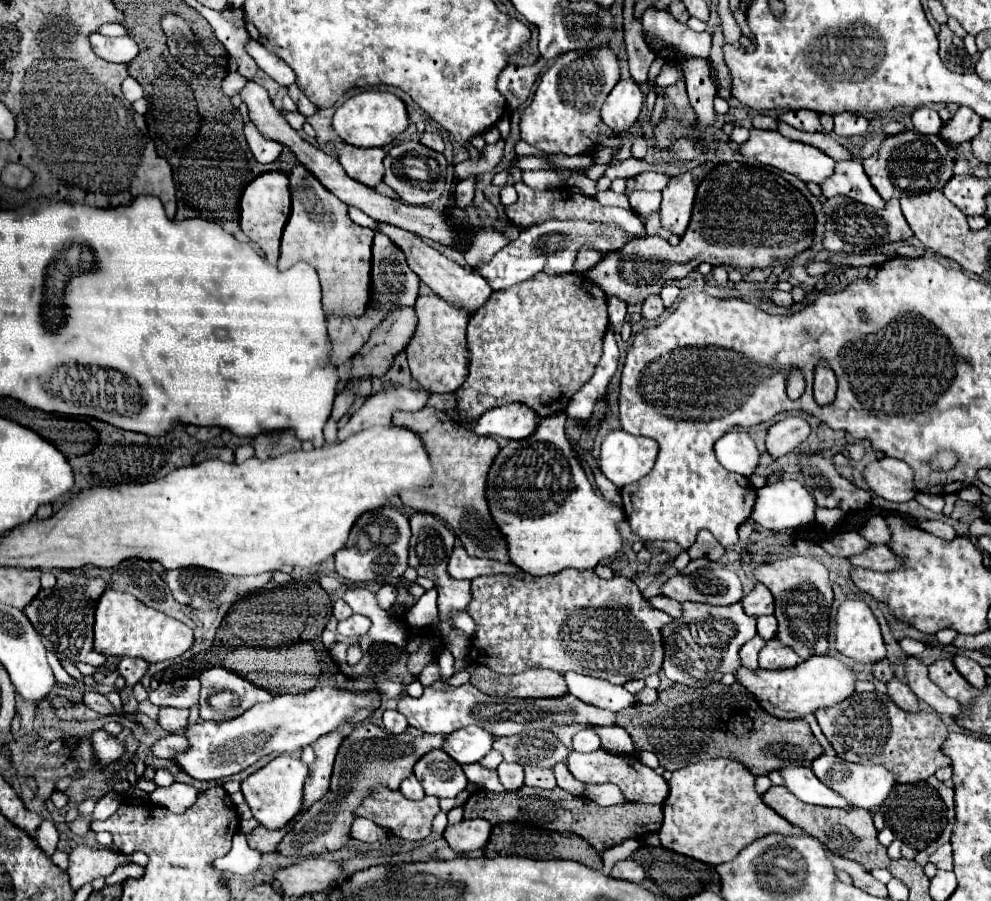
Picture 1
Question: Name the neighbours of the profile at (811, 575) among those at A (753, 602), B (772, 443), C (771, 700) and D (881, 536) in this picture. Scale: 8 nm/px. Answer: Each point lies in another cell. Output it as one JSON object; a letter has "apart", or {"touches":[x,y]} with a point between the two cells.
{"A":{"touches":[771,593]},"B":"apart","C":{"touches":[814,655]},"D":"apart"}

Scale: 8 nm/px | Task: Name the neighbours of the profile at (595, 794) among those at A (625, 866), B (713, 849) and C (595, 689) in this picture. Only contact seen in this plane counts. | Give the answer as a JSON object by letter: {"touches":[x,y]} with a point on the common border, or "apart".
{"A":"apart","B":"apart","C":"apart"}

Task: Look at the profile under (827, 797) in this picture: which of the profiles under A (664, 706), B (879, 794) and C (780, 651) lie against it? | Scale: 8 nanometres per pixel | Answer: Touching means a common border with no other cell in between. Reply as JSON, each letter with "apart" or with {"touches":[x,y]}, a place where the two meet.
{"A":{"touches":[796,764]},"B":{"touches":[830,788]},"C":"apart"}

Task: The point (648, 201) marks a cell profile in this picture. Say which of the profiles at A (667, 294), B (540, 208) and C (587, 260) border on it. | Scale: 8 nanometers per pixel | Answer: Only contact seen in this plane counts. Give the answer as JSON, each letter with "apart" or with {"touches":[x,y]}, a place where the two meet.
{"A":"apart","B":{"touches":[638,213]},"C":"apart"}

